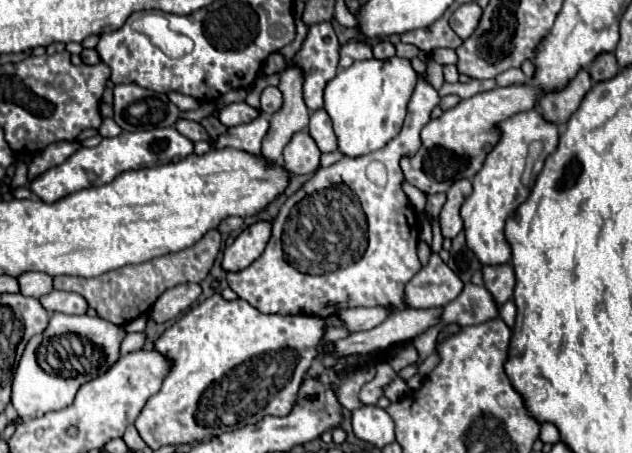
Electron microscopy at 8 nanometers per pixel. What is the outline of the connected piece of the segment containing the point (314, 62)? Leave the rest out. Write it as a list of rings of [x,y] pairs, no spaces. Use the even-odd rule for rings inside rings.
[[[331,23],[311,25],[291,65],[303,71],[303,99],[309,111],[323,107],[323,89],[335,77],[339,63],[339,41]]]

